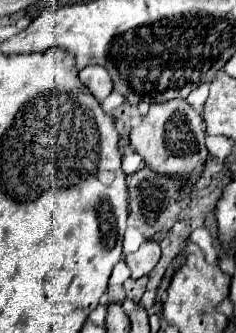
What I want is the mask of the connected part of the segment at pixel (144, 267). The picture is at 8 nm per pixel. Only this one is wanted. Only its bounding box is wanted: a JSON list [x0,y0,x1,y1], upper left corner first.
[125,240,161,278]

